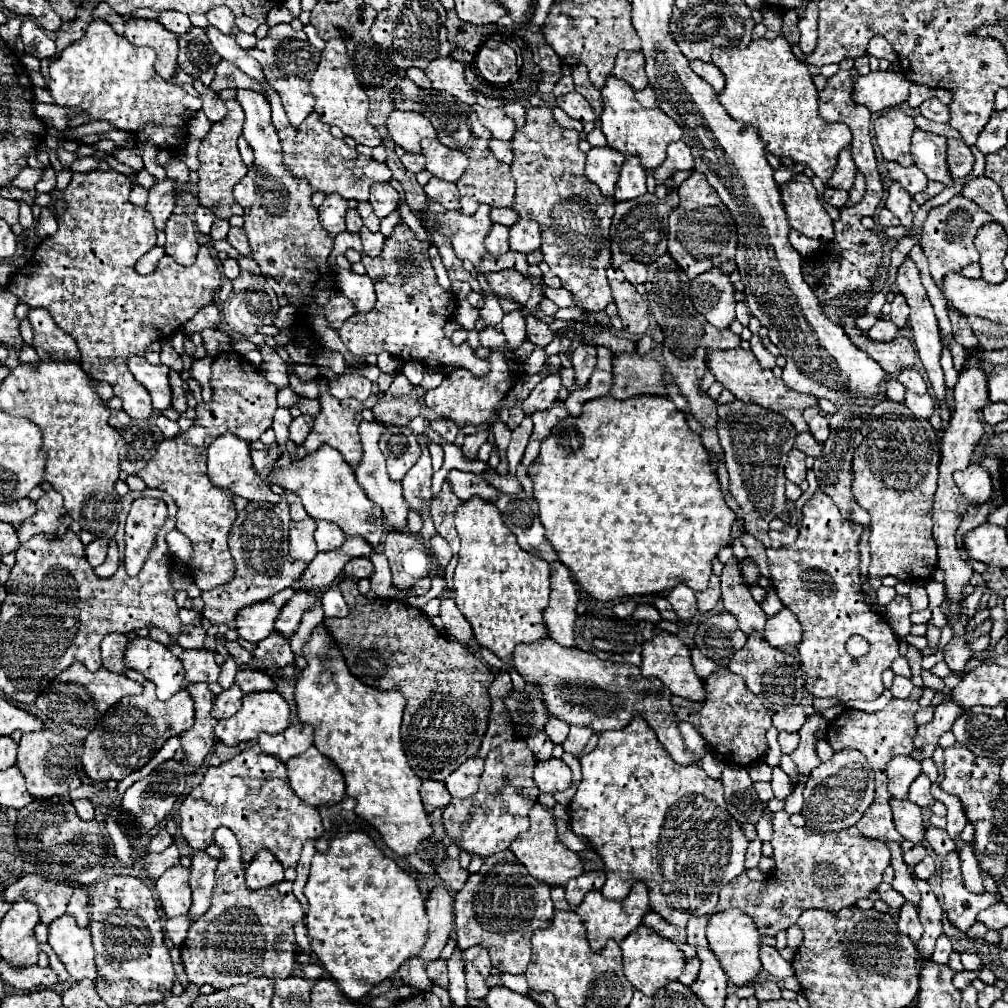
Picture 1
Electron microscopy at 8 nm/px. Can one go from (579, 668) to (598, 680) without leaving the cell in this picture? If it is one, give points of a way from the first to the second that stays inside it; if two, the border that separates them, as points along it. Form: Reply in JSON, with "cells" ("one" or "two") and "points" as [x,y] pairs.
{"cells":"one","points":[[589,672]]}

